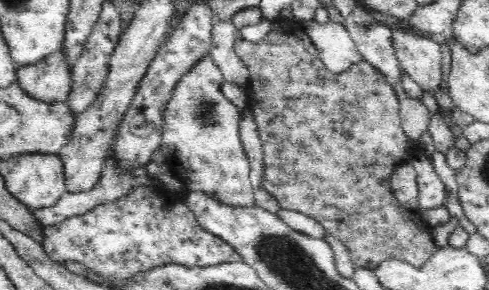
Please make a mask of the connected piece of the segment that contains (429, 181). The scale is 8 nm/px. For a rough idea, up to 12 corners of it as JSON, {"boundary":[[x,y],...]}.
{"boundary":[[425,155],[410,163],[418,178],[419,209],[446,201],[446,187]]}

